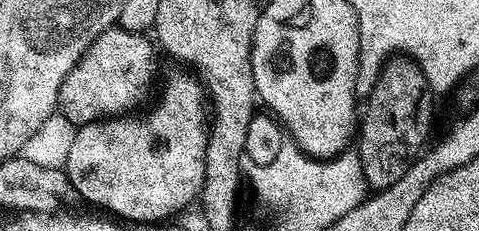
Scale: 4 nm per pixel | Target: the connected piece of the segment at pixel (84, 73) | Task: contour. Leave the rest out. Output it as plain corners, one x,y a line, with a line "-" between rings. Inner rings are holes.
121,27
106,29
86,49
86,53
68,71
68,75
62,80
62,86
58,88
57,112
63,113
74,127
87,125
93,121
101,121
108,117
116,117
125,114
132,105
142,97
142,85
150,81
150,64
154,61
155,46
146,42
147,38
140,33
129,33

